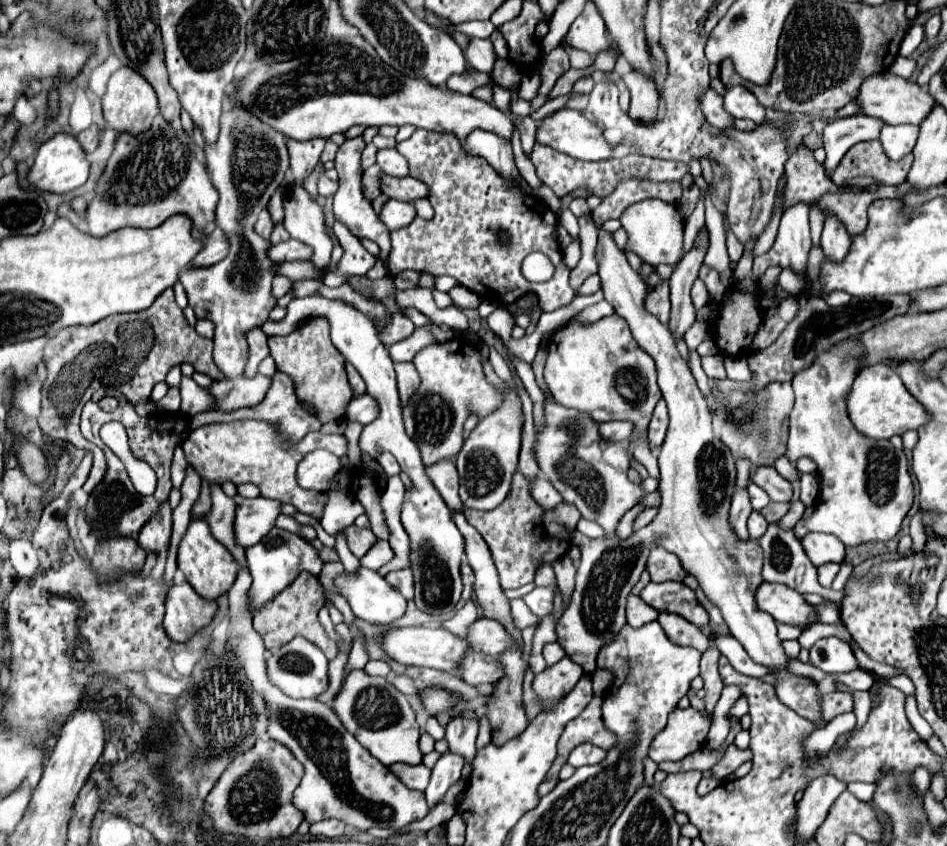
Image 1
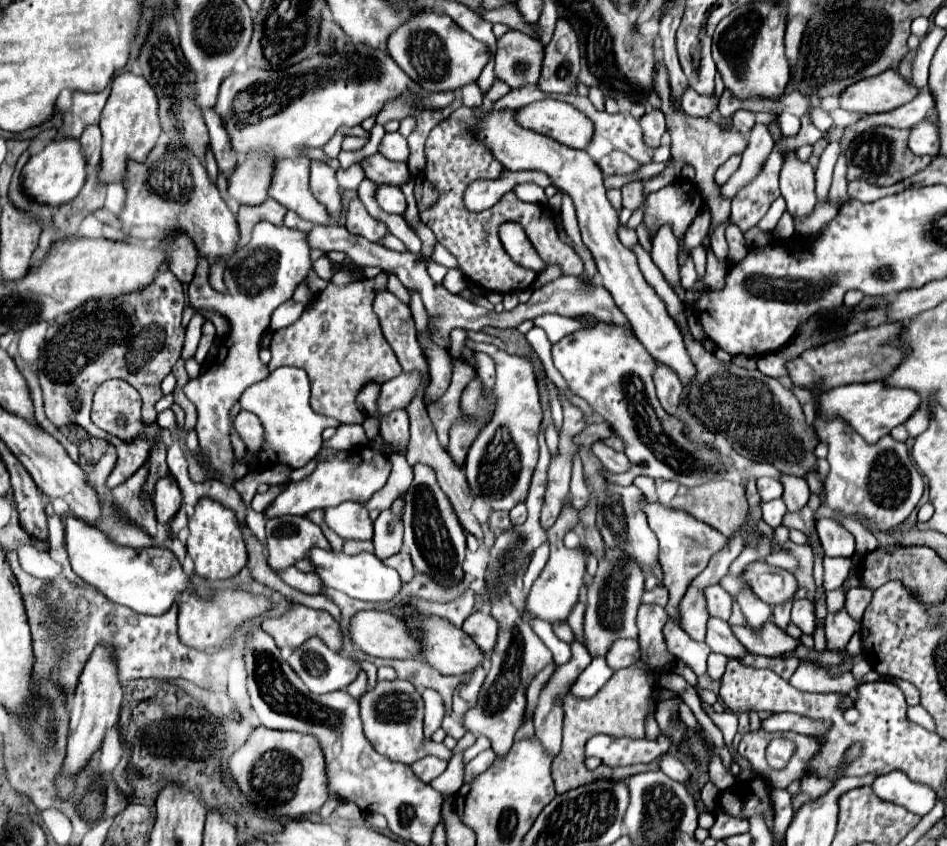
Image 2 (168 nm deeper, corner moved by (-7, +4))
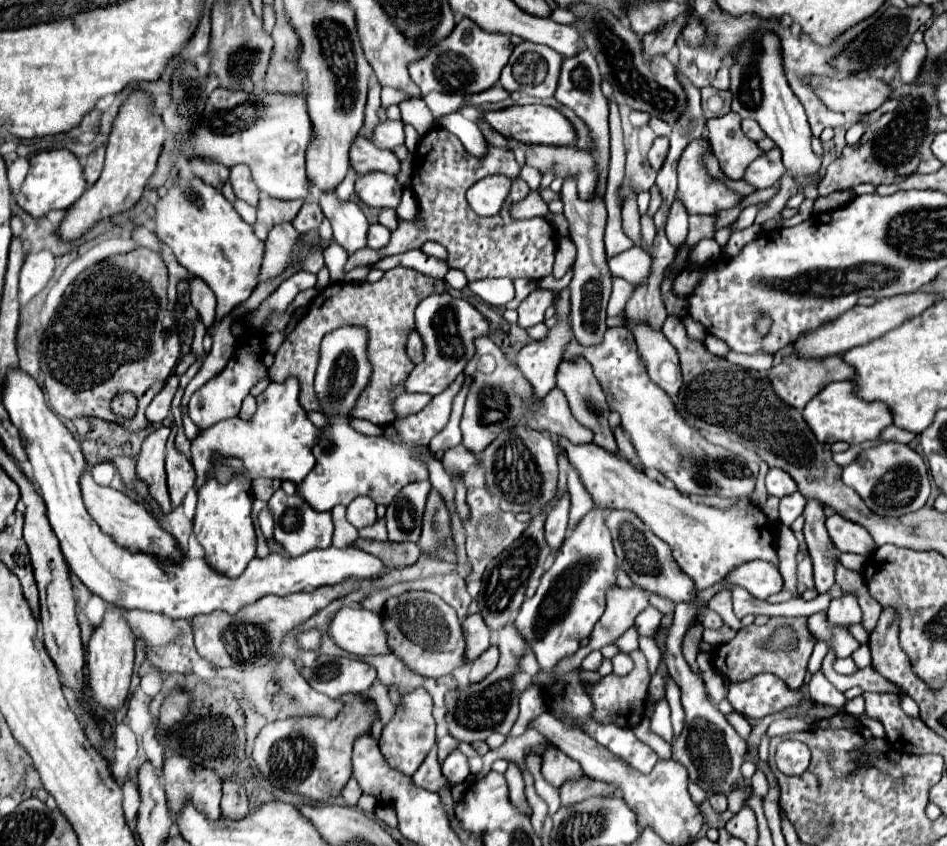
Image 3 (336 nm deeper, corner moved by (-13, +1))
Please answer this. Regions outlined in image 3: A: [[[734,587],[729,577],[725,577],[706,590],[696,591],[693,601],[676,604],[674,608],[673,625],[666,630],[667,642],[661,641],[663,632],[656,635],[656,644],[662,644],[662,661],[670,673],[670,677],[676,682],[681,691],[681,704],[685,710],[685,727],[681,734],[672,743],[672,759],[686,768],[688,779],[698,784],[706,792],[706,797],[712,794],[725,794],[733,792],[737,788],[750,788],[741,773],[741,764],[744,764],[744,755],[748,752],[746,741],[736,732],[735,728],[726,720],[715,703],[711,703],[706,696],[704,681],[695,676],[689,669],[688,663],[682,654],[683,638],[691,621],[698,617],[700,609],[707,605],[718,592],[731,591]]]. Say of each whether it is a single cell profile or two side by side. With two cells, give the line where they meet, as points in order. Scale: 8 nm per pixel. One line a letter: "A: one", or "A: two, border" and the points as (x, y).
A: one

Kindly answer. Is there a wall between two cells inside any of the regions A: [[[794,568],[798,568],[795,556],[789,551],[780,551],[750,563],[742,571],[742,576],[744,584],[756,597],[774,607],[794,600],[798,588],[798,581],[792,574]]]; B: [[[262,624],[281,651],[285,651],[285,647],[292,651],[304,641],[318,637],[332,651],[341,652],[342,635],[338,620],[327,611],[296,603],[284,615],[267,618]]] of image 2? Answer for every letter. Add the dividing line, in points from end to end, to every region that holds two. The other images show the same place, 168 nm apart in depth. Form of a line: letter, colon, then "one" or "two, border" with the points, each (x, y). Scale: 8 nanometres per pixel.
A: two, border (764, 561), (778, 566), (791, 572)
B: one

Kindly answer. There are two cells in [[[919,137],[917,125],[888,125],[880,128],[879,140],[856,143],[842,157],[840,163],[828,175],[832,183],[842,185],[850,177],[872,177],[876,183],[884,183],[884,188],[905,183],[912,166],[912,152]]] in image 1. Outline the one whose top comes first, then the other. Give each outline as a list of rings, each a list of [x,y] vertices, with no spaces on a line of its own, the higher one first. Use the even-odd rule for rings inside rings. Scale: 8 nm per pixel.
[[[888,125],[880,128],[879,140],[882,149],[890,159],[899,161],[902,157],[912,155],[919,137],[917,125]]]
[[[880,140],[863,141],[852,146],[828,176],[829,179],[832,180],[832,183],[836,185],[842,185],[842,183],[844,183],[846,179],[850,179],[850,177],[872,177],[876,183],[884,183],[884,188],[888,188],[891,186],[899,186],[901,183],[906,182],[912,162],[912,155],[902,157],[899,161],[890,159],[885,155]]]

